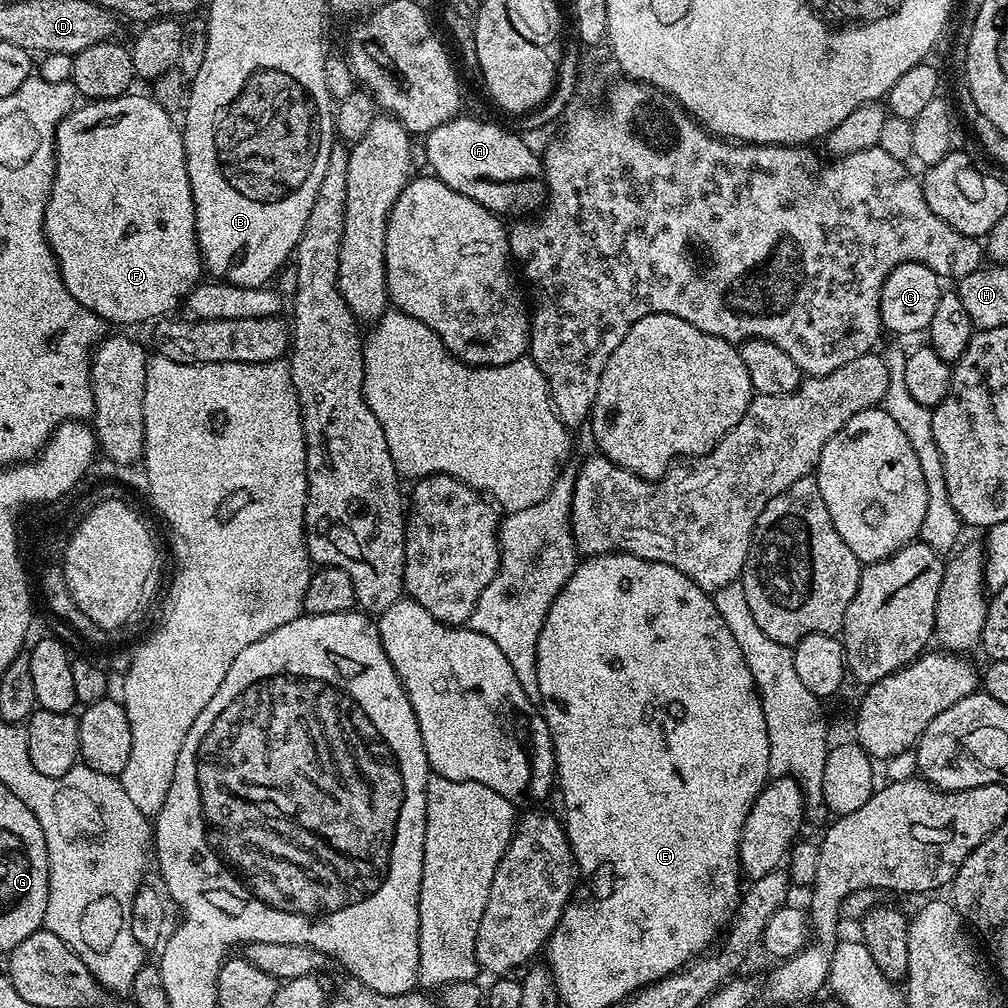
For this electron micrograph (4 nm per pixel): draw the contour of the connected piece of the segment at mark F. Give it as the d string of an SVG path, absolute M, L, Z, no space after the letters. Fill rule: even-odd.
M125 94L123 96L115 96L109 100L93 100L91 102L81 103L68 113L68 117L61 124L56 126L56 177L52 180L52 193L48 196L48 204L44 208L44 237L48 240L48 245L52 248L52 253L56 256L56 265L60 267L60 277L64 280L66 290L70 290L70 294L82 306L86 306L94 314L98 314L109 325L112 324L140 324L143 320L149 322L155 321L157 318L164 318L169 315L168 312L176 303L183 301L188 293L201 283L202 276L202 257L200 255L200 247L196 241L196 215L194 214L194 202L192 201L192 191L190 190L190 178L186 170L186 154L184 152L184 138L181 129L172 121L173 117L166 111L161 104L156 103L151 95L132 96L133 94Z

